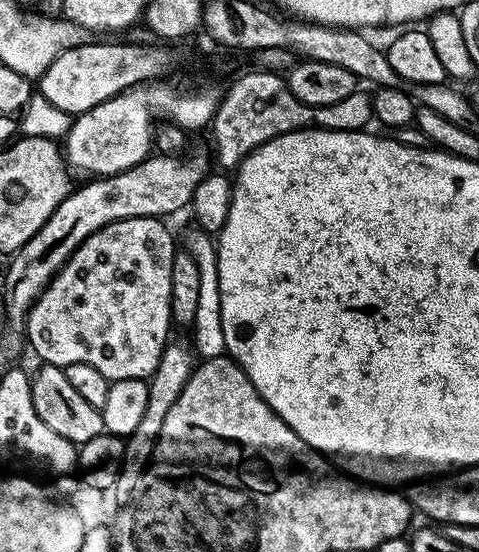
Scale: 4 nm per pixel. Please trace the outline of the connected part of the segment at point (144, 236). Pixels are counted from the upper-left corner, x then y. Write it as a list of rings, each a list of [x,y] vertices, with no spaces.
[[[151,217],[120,219],[95,233],[91,233],[91,237],[87,237],[87,241],[83,241],[83,245],[79,245],[79,249],[75,249],[73,256],[61,266],[56,277],[49,282],[45,292],[38,297],[33,308],[29,310],[27,343],[30,348],[33,346],[33,351],[38,355],[38,360],[41,363],[50,363],[63,368],[76,363],[95,365],[95,369],[99,369],[99,373],[103,373],[103,377],[107,377],[110,381],[114,379],[148,380],[149,376],[155,373],[155,369],[159,365],[159,357],[163,357],[165,344],[171,339],[169,327],[171,328],[173,314],[171,309],[171,261],[175,254],[175,246],[173,247],[172,233],[161,223],[164,222],[160,218],[152,219]]]

